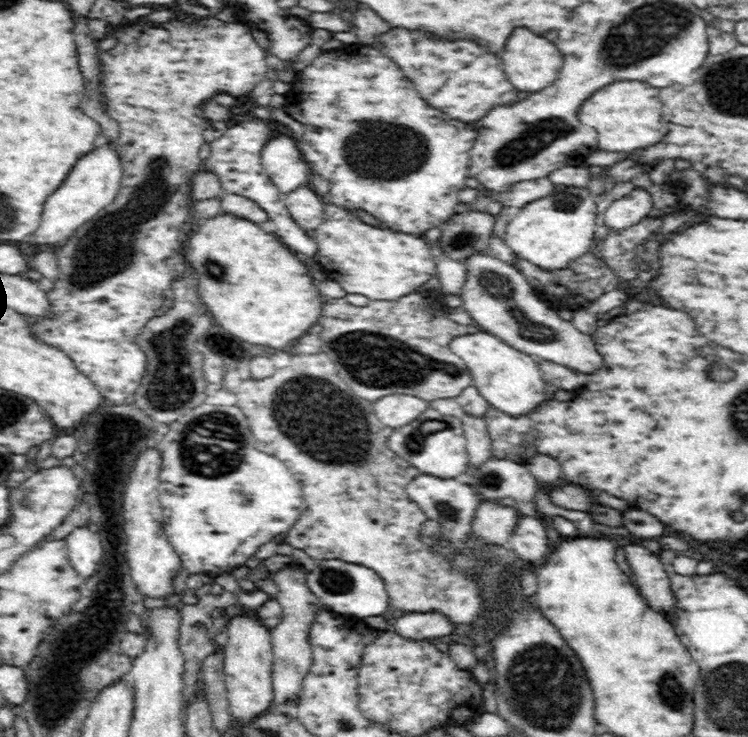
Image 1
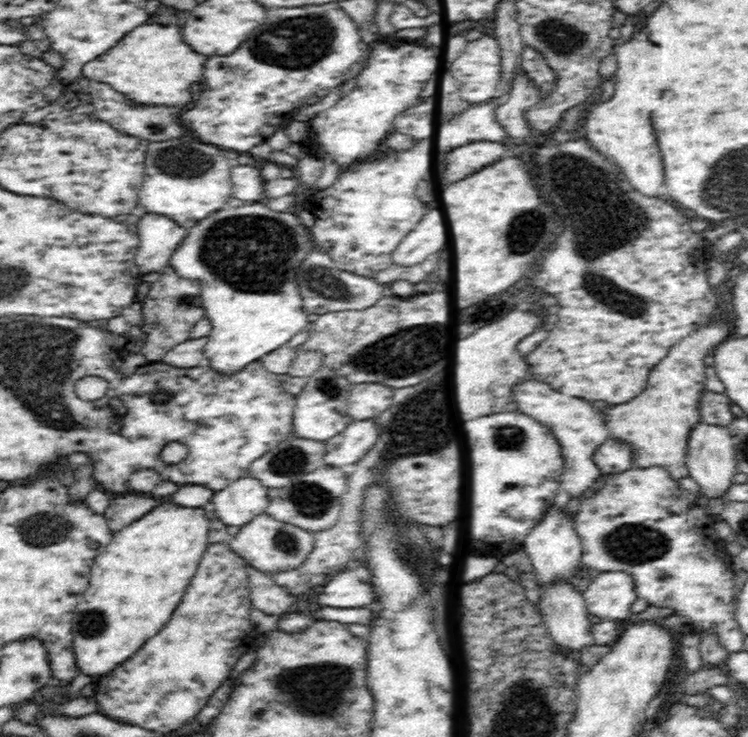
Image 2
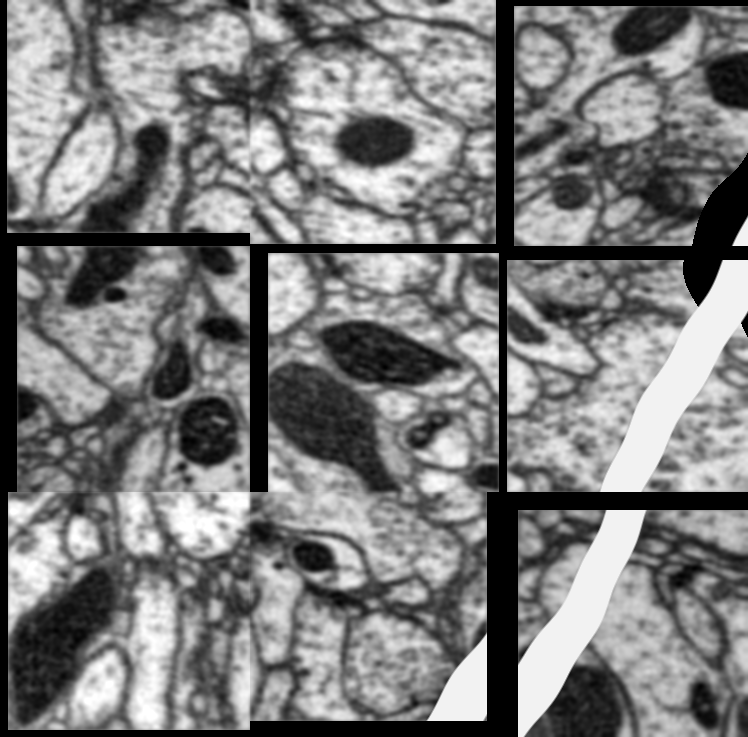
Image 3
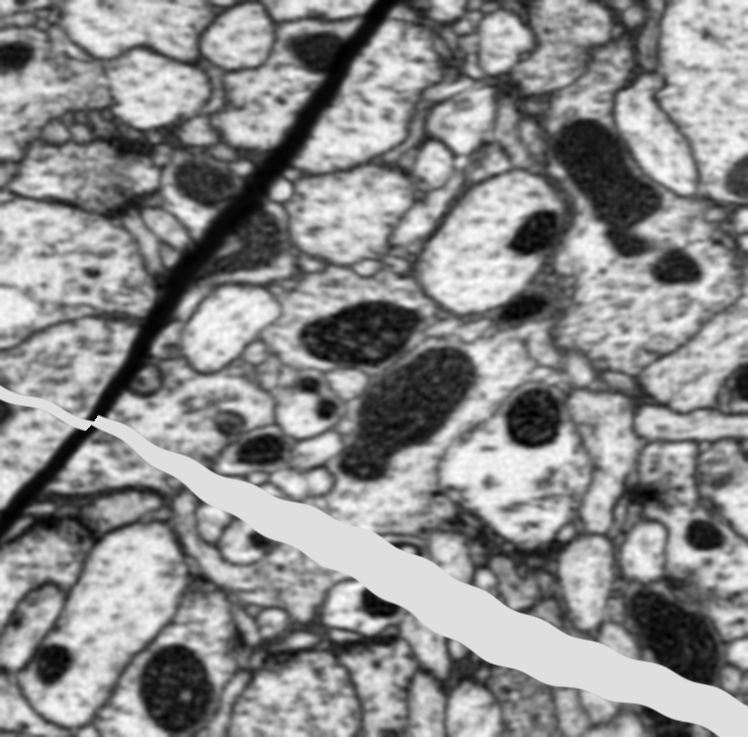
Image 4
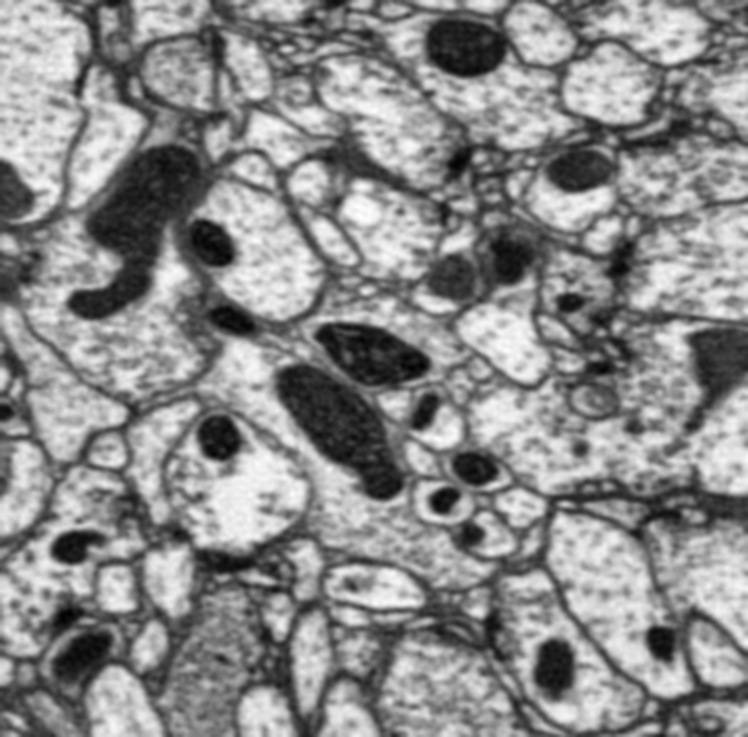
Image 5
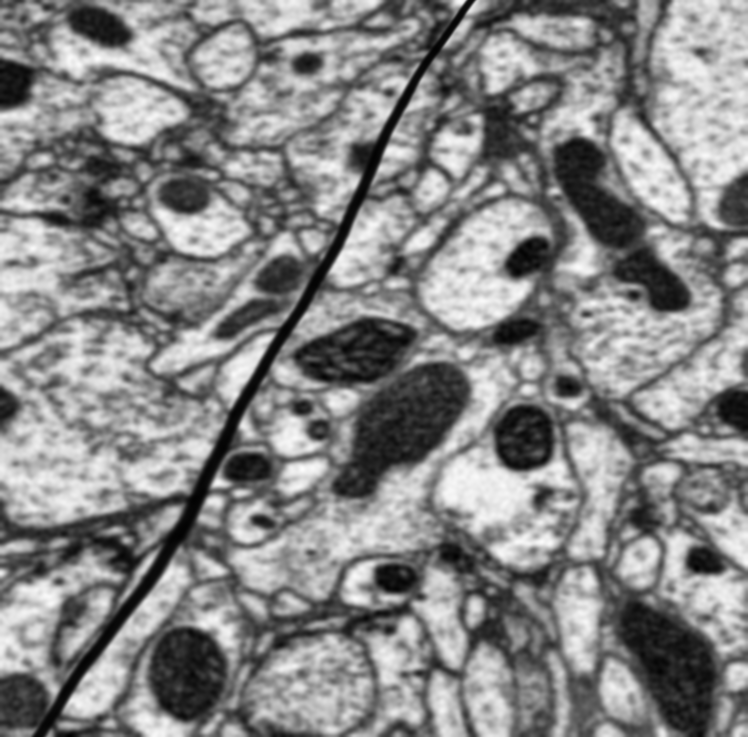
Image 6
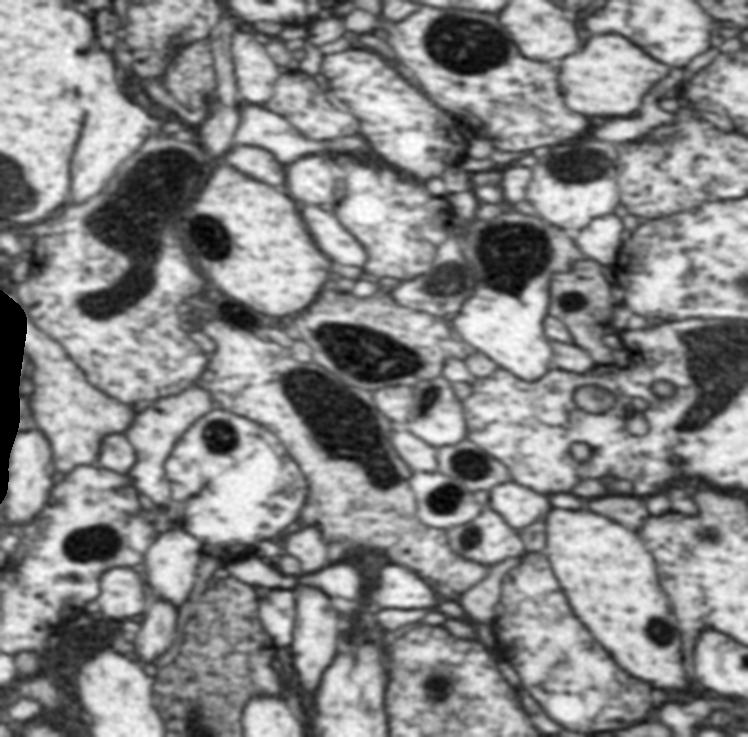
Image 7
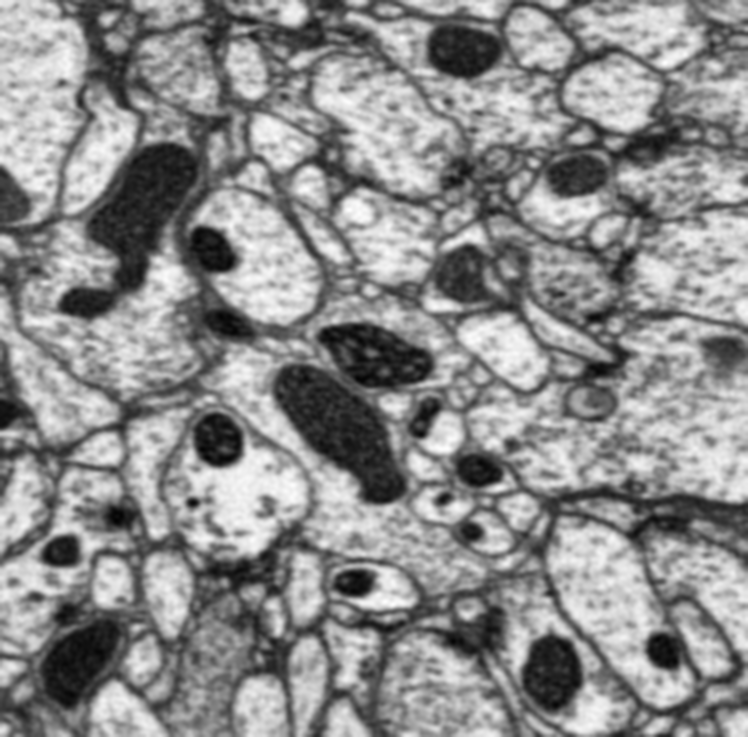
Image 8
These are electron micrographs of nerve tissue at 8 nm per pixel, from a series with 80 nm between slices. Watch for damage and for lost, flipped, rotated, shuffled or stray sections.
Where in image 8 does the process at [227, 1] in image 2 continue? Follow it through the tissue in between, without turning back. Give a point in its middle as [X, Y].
[536, 38]

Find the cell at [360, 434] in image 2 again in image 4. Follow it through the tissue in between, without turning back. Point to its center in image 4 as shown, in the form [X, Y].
[309, 455]

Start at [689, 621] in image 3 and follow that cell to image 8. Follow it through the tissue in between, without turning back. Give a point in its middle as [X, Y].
[707, 652]

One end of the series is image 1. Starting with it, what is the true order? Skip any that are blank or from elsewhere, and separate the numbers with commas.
1, 3, 6, 4, 8, 5, 7, 2

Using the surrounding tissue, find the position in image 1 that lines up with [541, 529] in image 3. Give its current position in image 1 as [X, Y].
[538, 520]

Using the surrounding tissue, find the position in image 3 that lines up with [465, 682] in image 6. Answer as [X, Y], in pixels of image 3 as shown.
[262, 665]

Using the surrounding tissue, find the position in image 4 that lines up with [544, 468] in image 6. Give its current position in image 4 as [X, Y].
[556, 449]

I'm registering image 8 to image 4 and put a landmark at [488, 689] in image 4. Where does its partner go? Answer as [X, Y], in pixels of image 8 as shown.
[243, 665]

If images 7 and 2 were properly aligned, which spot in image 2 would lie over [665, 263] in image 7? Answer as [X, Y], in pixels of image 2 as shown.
[91, 263]

